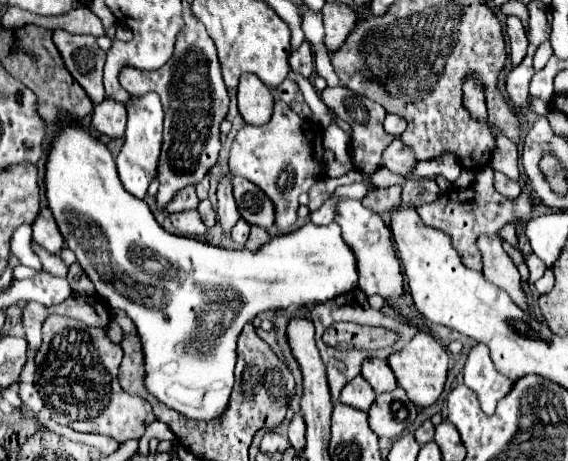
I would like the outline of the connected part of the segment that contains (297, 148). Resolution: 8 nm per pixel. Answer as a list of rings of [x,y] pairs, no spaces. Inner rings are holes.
[[[278,100],[274,104],[270,123],[262,127],[244,125],[232,143],[228,161],[230,173],[246,177],[272,199],[276,209],[278,231],[288,231],[288,227],[296,223],[300,193],[308,191],[322,177],[322,131],[318,131],[316,125],[314,129],[316,131],[302,131],[302,118],[286,103]]]

